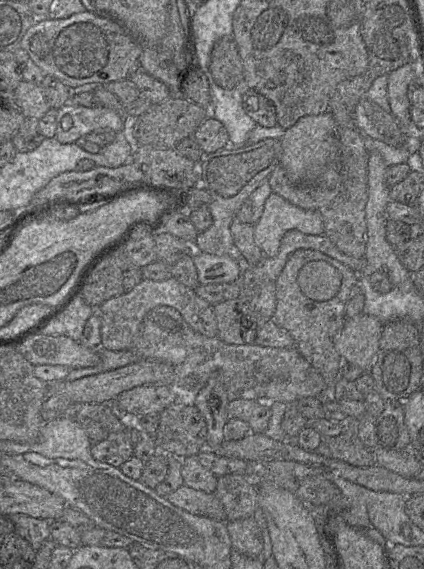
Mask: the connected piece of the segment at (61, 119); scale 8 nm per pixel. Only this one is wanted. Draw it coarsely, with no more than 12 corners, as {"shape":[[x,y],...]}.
{"shape":[[68,102],[57,109],[54,138],[74,143],[98,128],[124,120],[104,106]]}

